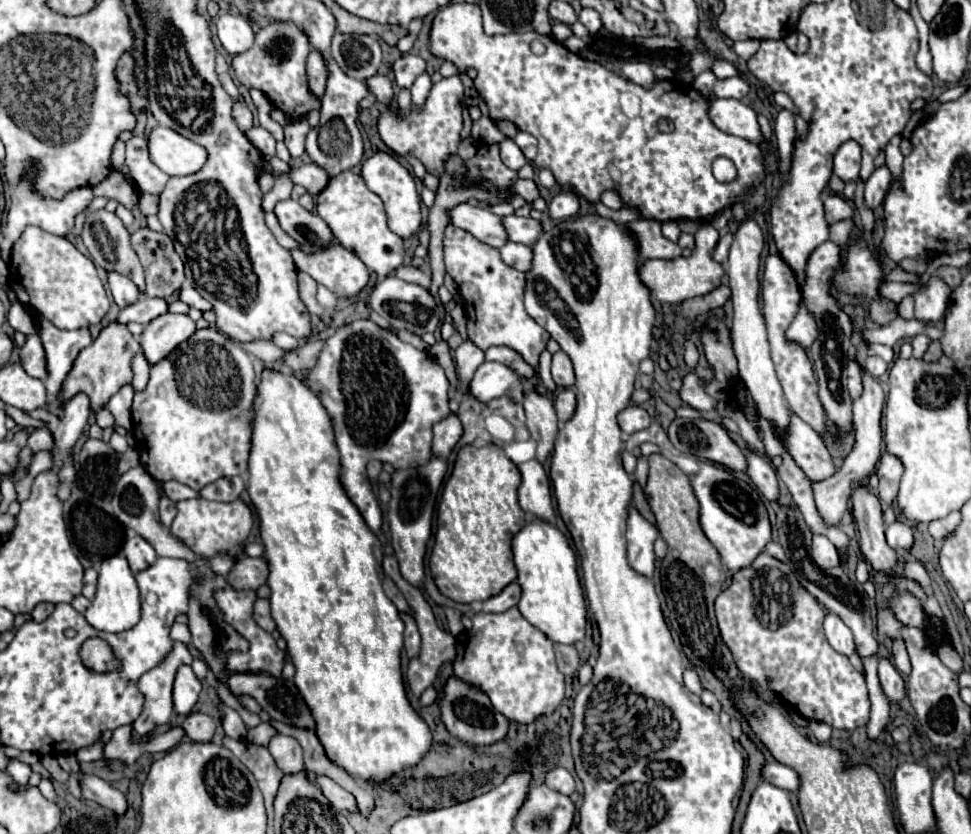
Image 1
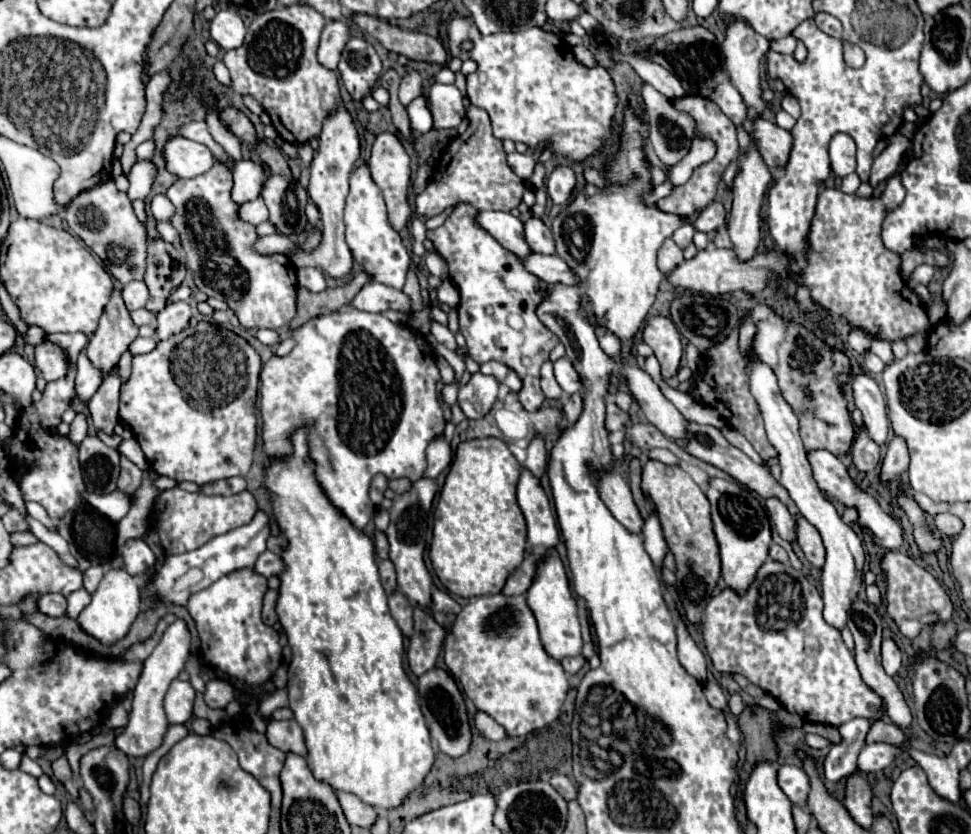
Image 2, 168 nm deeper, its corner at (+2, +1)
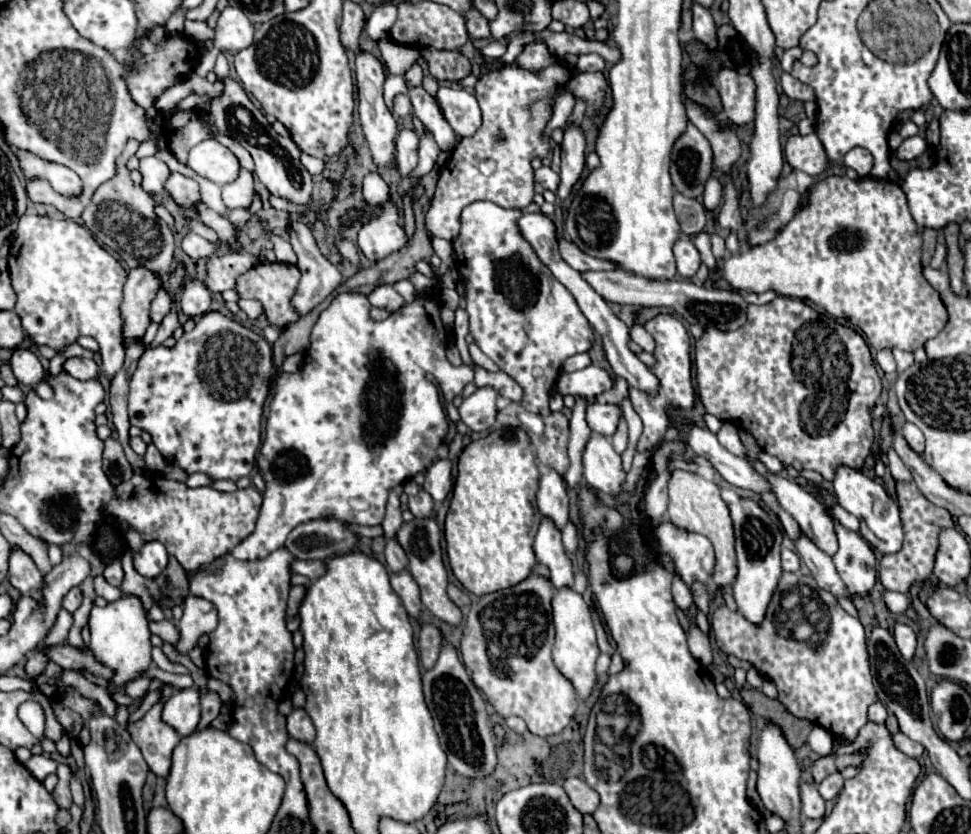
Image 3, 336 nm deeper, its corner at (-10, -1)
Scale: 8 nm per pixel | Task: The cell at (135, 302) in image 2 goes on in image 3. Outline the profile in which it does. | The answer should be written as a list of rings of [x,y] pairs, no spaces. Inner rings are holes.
[[[160,288],[150,304],[150,318],[152,322],[162,322],[162,318],[166,316],[166,312],[170,310],[170,296],[164,288]]]

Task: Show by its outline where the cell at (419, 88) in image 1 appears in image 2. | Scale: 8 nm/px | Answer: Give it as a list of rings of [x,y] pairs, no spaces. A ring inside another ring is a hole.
[[[418,96],[408,106],[408,118],[410,118],[410,136],[412,136],[412,140],[418,140],[422,134],[426,134],[432,128],[432,114],[426,108],[424,96]]]

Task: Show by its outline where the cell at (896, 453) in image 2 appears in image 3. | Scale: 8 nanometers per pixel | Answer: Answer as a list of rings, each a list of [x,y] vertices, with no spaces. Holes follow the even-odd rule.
[[[904,424],[904,428],[902,428],[902,434],[904,434],[904,438],[906,438],[906,442],[908,442],[908,446],[916,452],[916,454],[922,454],[924,452],[924,434],[920,432],[920,428],[918,426],[914,426],[914,424]]]

